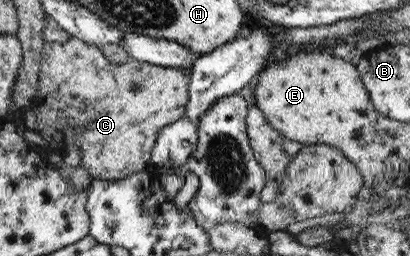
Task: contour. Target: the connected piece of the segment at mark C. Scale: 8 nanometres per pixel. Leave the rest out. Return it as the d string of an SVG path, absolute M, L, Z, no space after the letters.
M67 37L65 41L47 42L43 45L40 52L40 69L37 78L37 92L35 92L31 105L28 108L33 110L35 106L35 112L37 112L37 134L39 134L39 140L43 140L45 144L45 150L53 148L55 152L63 155L67 152L67 146L69 144L75 144L79 146L81 152L81 158L79 158L79 165L83 167L89 174L89 178L97 177L98 180L110 181L122 179L129 176L131 173L148 170L150 168L150 155L153 149L153 144L157 138L158 132L168 124L175 122L183 118L185 112L186 102L188 99L188 78L187 73L181 69L175 67L166 67L161 65L154 65L148 62L139 60L127 59L126 63L115 64L110 63L105 56L101 53L98 45L92 45L75 37Z

